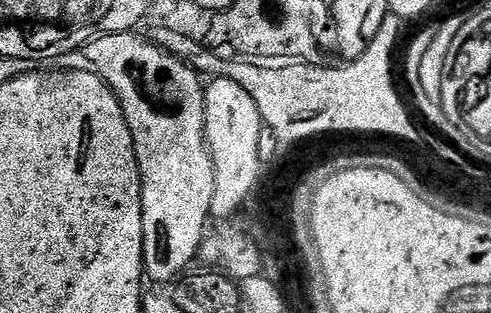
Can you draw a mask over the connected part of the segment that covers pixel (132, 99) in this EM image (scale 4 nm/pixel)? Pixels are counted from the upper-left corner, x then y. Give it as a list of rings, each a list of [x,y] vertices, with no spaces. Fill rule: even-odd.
[[[139,32],[92,38],[95,39],[83,50],[86,65],[100,74],[117,96],[125,124],[129,124],[133,136],[143,205],[143,273],[155,284],[176,281],[184,273],[182,270],[198,259],[215,191],[215,169],[205,136],[204,79],[187,63],[152,42],[150,37],[143,35],[142,38]]]

